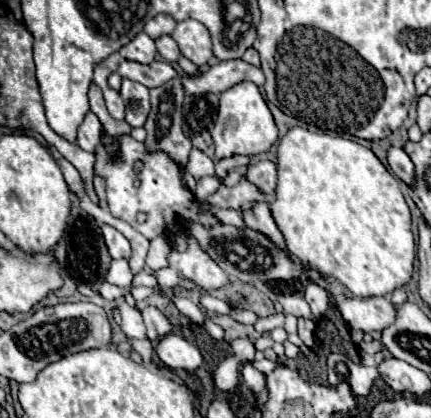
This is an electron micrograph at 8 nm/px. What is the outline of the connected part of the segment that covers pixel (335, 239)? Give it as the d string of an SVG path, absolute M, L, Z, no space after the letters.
M293 127L277 147L277 171L277 199L271 203L271 213L293 255L321 273L333 275L359 299L385 297L411 281L415 261L411 213L397 179L383 167L371 149L351 139Z

